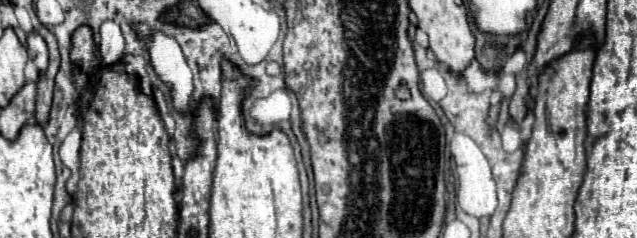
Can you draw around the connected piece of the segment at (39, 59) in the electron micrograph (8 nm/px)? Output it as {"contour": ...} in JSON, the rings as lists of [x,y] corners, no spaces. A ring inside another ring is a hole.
{"contour":[[[38,32],[28,36],[28,52],[34,56],[34,64],[40,70],[40,74],[44,74],[48,68],[48,48]]]}

